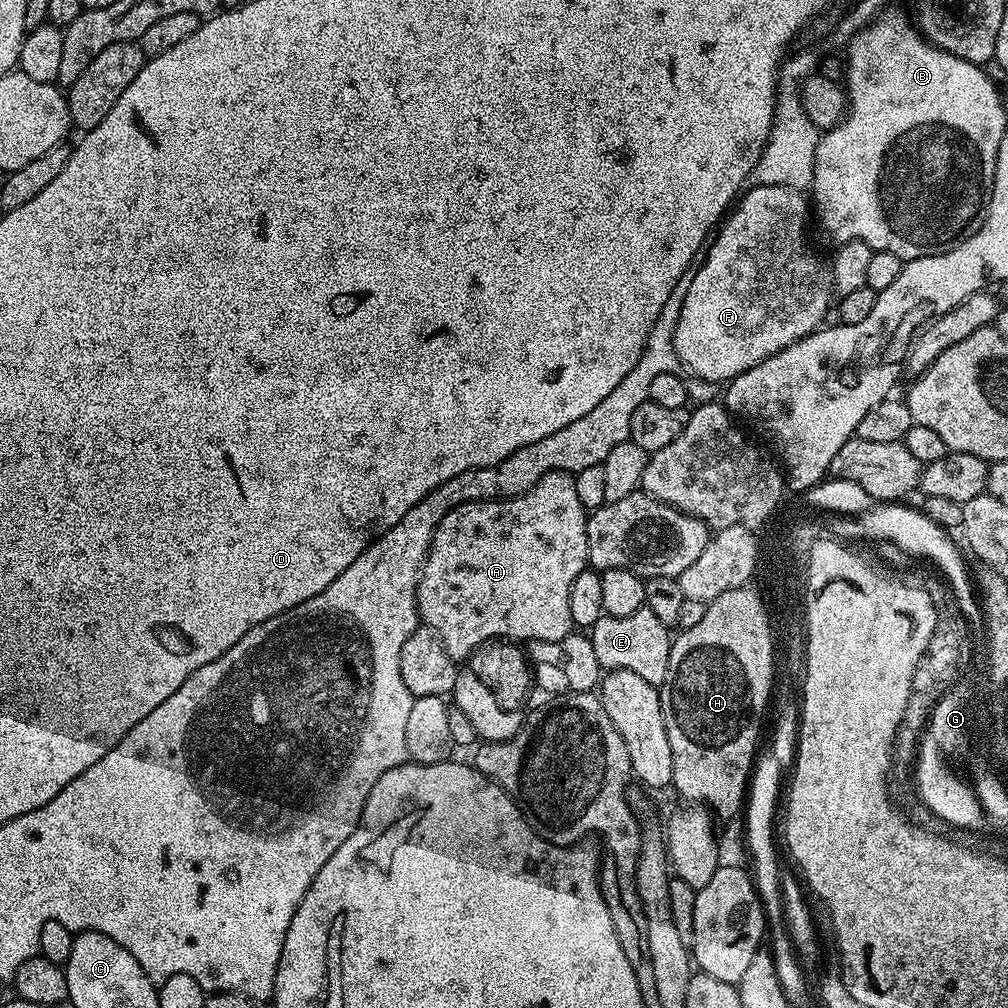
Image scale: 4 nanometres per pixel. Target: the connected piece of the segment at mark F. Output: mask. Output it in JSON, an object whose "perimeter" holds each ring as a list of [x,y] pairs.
{"perimeter":[[[757,184],[748,189],[749,192],[745,191],[735,201],[726,219],[719,225],[715,233],[716,241],[714,236],[703,253],[704,261],[703,256],[699,261],[700,269],[698,264],[691,273],[692,280],[690,276],[682,310],[678,314],[672,339],[674,350],[681,365],[685,369],[688,367],[691,375],[698,380],[727,382],[758,366],[766,358],[821,327],[825,323],[824,315],[828,312],[832,296],[834,300],[829,273],[808,245],[809,201],[804,201],[797,189],[786,186]]]}

